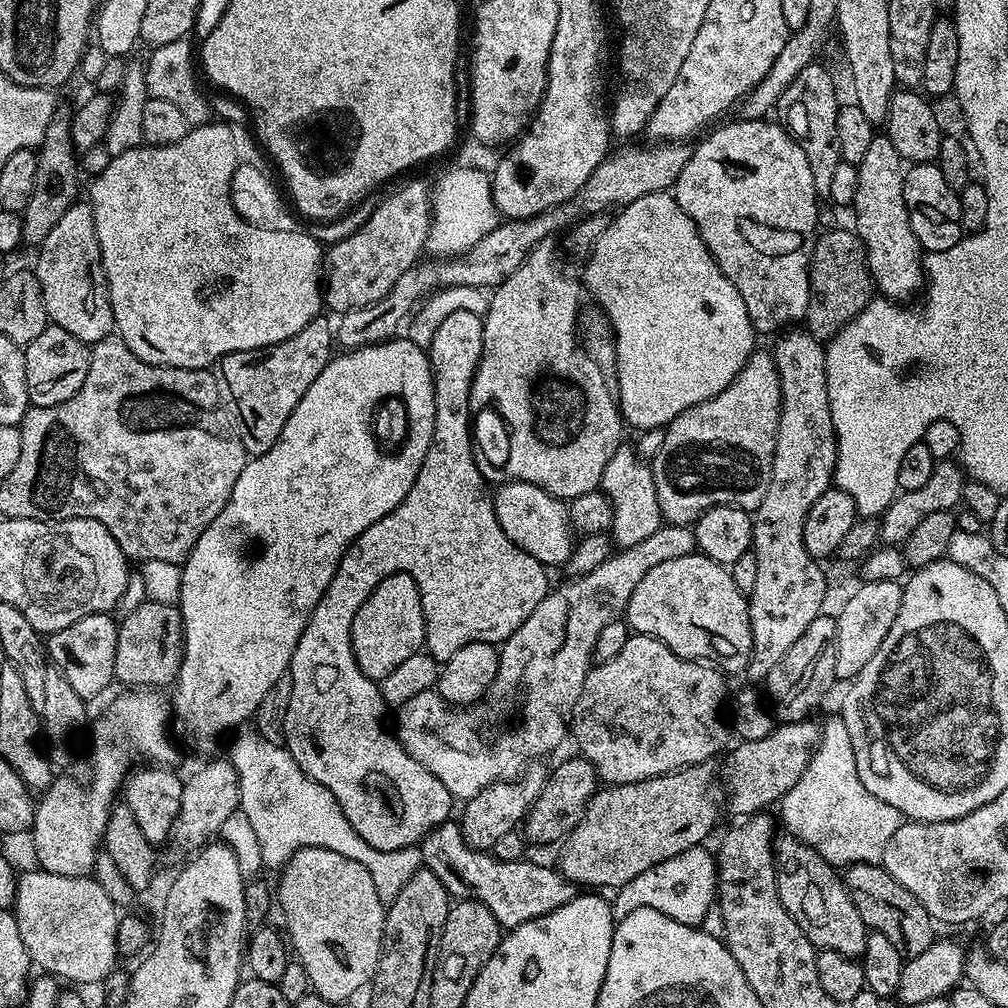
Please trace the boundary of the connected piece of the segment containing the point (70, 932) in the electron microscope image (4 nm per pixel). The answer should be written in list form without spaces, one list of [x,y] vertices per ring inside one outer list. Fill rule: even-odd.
[[[37,868],[23,871],[16,881],[12,913],[18,922],[18,932],[26,946],[29,961],[47,975],[78,984],[103,983],[113,973],[120,960],[117,950],[117,930],[120,912],[102,886],[92,876],[50,874]]]

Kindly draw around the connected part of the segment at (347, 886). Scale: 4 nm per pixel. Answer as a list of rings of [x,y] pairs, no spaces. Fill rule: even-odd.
[[[303,848],[284,863],[278,876],[280,885],[275,885],[274,896],[278,908],[284,911],[284,920],[288,923],[286,936],[295,959],[306,966],[308,983],[315,995],[338,1006],[343,1005],[343,1000],[350,999],[363,988],[365,991],[371,985],[384,945],[386,904],[378,898],[378,890],[374,890],[374,878],[370,878],[370,870],[366,870],[362,862],[354,862],[354,858],[342,858],[342,854],[334,854],[334,850]]]

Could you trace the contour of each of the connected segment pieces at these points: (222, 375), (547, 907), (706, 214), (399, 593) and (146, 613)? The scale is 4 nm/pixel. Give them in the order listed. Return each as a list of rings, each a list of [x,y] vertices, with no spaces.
[[[327,315],[312,319],[298,334],[281,344],[257,348],[254,352],[232,352],[218,361],[220,397],[230,422],[249,457],[261,456],[280,440],[286,418],[294,414],[294,406],[302,402],[310,382],[334,355],[334,324]]]
[[[452,818],[443,820],[437,828],[429,830],[418,847],[423,867],[430,869],[438,878],[438,882],[446,886],[449,897],[456,900],[480,900],[482,906],[486,906],[486,910],[490,910],[490,914],[498,918],[501,929],[504,930],[517,928],[522,926],[522,922],[530,922],[534,918],[542,918],[542,914],[550,914],[558,910],[558,906],[570,902],[578,895],[577,885],[567,880],[555,867],[547,868],[544,864],[531,864],[531,859],[528,858],[502,862],[492,855],[491,851],[471,848],[464,841],[459,823]]]
[[[736,118],[733,124],[721,123],[717,132],[709,131],[709,136],[692,148],[692,156],[674,185],[678,206],[682,206],[684,213],[694,222],[722,274],[726,274],[726,278],[734,282],[734,290],[742,294],[746,314],[750,314],[752,327],[760,334],[779,333],[795,325],[792,324],[795,320],[803,321],[807,317],[810,298],[808,264],[818,239],[818,197],[814,190],[814,177],[810,175],[810,162],[806,162],[806,154],[802,154],[795,140],[779,123],[768,122],[764,118]]]
[[[408,572],[386,578],[362,602],[352,623],[352,660],[368,680],[379,682],[391,674],[410,654],[421,651],[426,644],[424,607],[420,587]]]
[[[144,599],[138,607],[130,610],[118,624],[118,650],[114,654],[115,679],[124,683],[128,690],[138,688],[163,689],[163,684],[171,685],[180,673],[180,663],[184,657],[184,627],[180,617],[180,609],[176,604],[154,602]]]

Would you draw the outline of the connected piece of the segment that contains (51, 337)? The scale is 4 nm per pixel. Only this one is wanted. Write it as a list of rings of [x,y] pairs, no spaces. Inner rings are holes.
[[[49,322],[46,330],[24,348],[24,365],[29,405],[34,408],[58,406],[66,402],[66,398],[78,394],[78,386],[86,382],[86,370],[90,370],[90,348],[74,338],[70,330],[62,330],[62,326]]]

